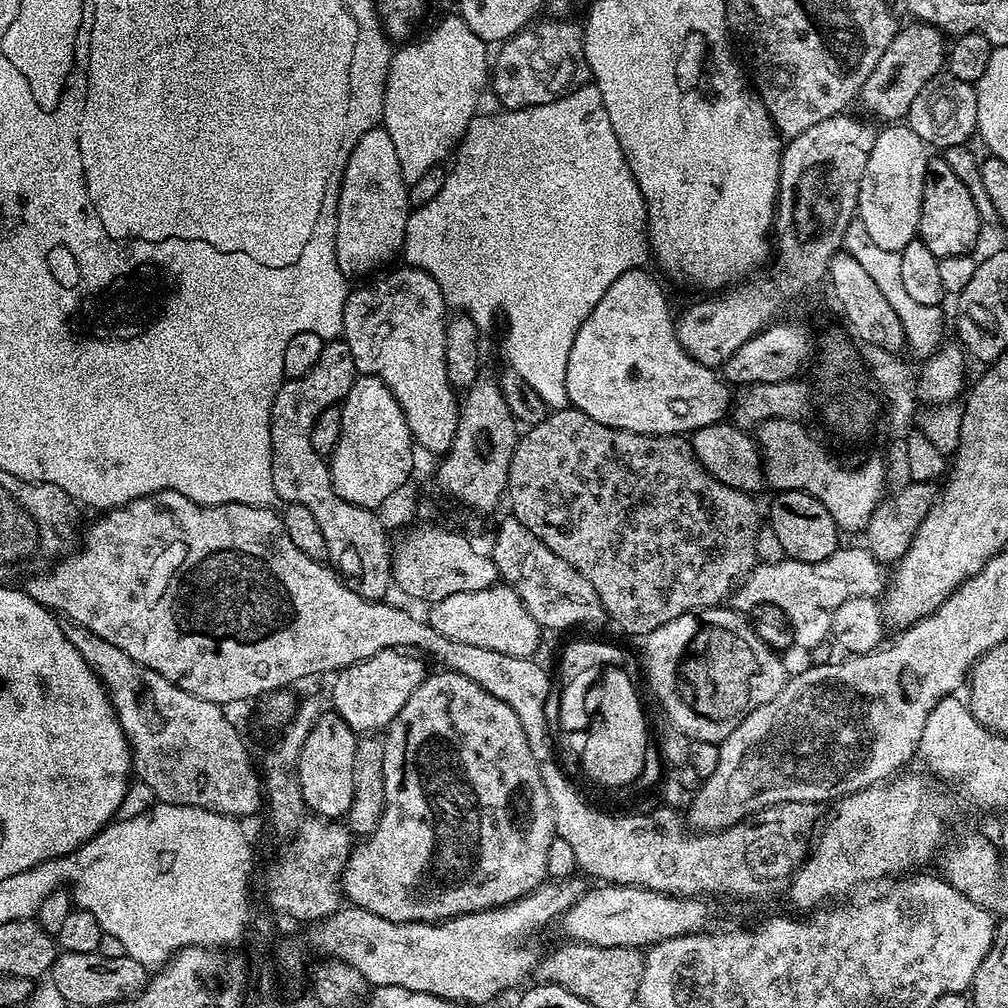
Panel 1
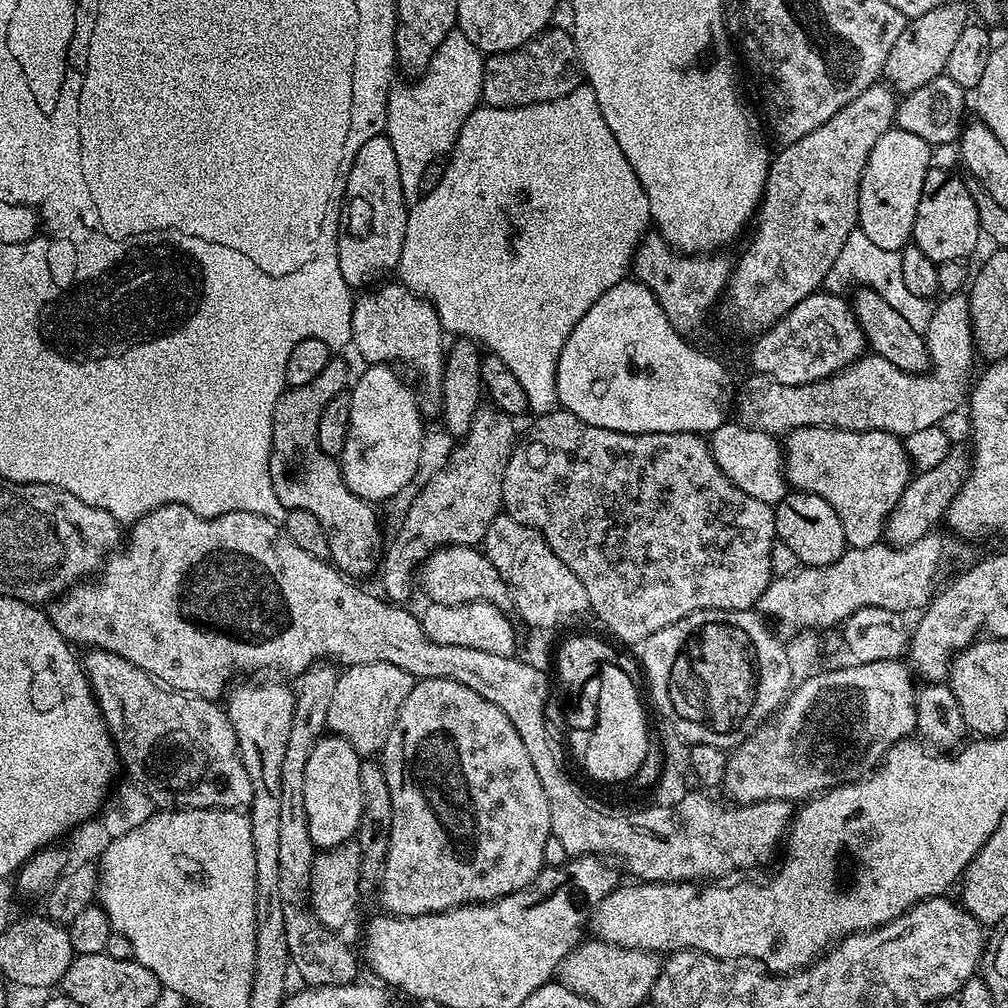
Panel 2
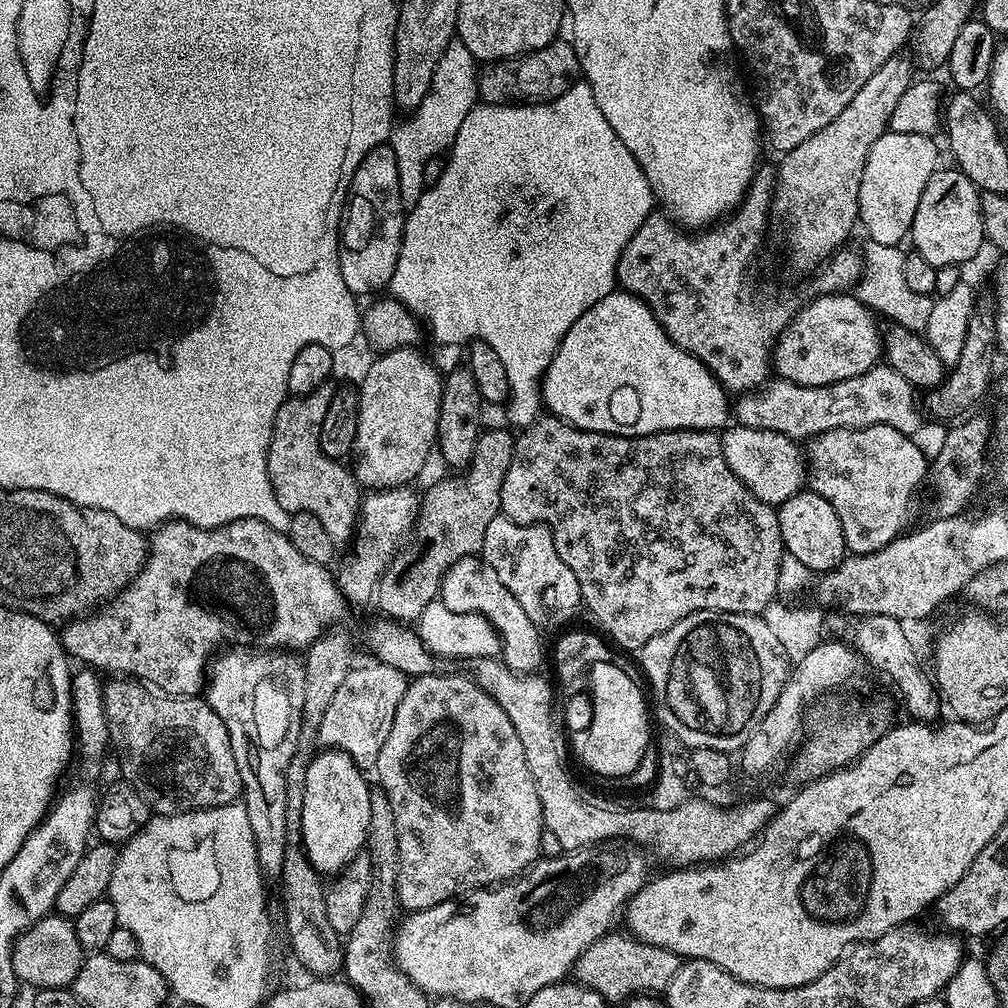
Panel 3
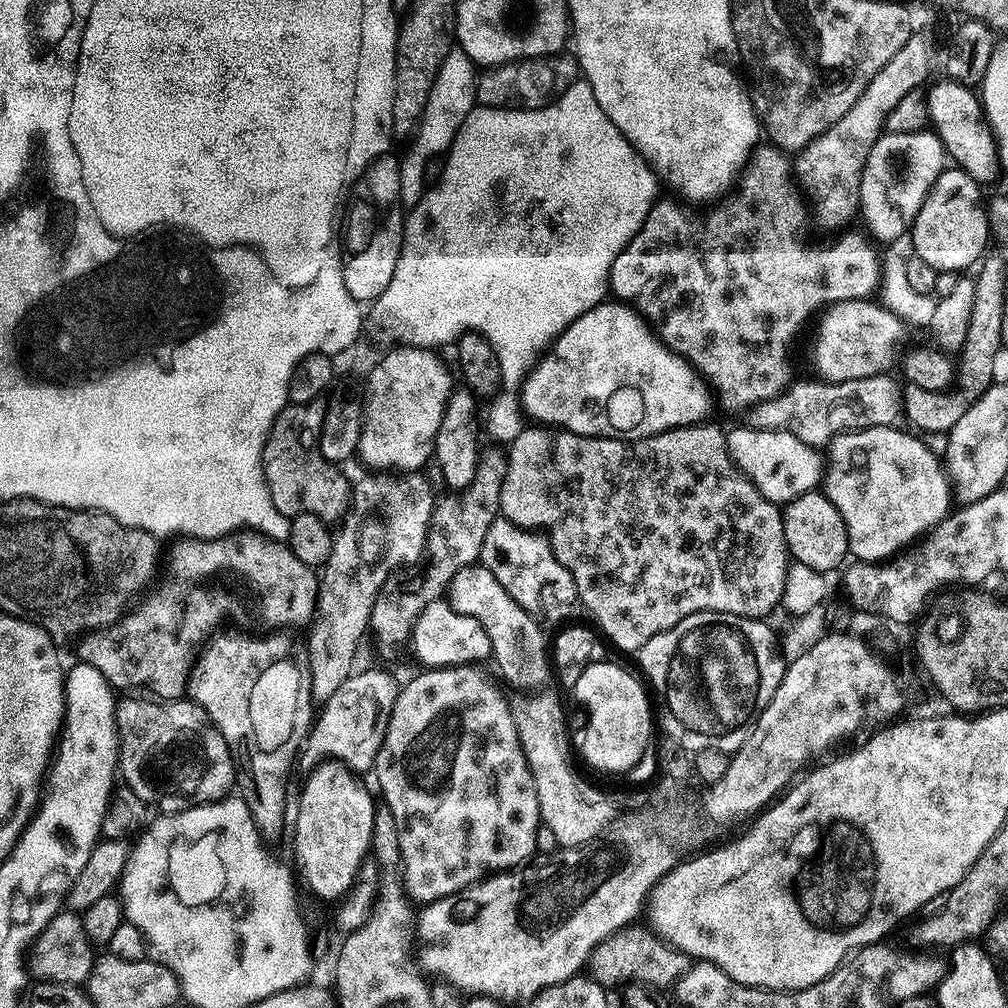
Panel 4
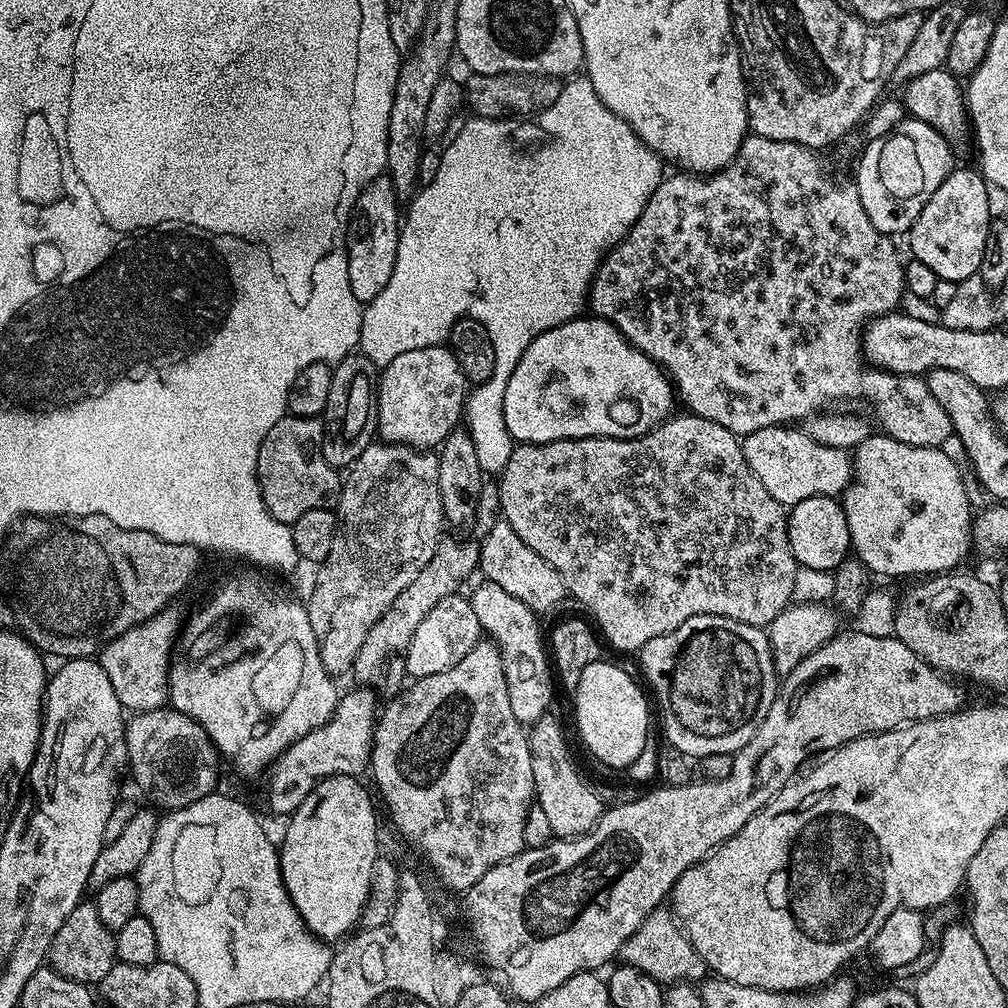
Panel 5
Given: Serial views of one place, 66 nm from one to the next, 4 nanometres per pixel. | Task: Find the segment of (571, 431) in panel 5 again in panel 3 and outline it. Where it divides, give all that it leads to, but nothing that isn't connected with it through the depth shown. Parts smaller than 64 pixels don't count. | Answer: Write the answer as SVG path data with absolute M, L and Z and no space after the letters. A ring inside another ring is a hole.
M614 290L610 294L606 294L606 298L602 298L602 302L594 302L594 306L590 306L590 310L586 310L586 314L582 314L582 318L578 318L578 322L574 322L574 326L570 326L570 330L566 330L550 366L542 377L542 395L543 407L557 420L566 420L575 428L582 430L605 432L615 436L649 436L655 432L679 432L681 430L720 430L730 420L730 396L724 385L720 383L720 379L697 356L691 356L689 352L679 348L664 333L664 328L657 322L656 315L650 311L643 300L623 290Z

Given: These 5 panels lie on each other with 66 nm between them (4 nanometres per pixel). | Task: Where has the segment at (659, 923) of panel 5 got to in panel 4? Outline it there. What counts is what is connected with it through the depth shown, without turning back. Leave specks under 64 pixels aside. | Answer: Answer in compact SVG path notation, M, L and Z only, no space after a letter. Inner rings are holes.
M629 926L621 932L615 932L606 942L602 942L592 951L586 968L593 980L603 984L605 989L612 990L615 984L627 986L633 984L649 984L652 988L668 990L675 985L688 967L689 957L678 951L674 945L660 939L651 927L636 928Z

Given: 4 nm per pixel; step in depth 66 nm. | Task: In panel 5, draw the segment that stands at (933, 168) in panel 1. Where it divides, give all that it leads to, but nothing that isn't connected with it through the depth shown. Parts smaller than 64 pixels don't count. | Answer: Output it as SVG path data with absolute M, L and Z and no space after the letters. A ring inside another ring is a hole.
M953 167L952 173L930 194L930 202L922 206L922 214L906 233L911 255L926 262L942 280L962 281L977 275L982 262L982 246L986 246L986 230L994 218L988 201L990 185L975 167Z

